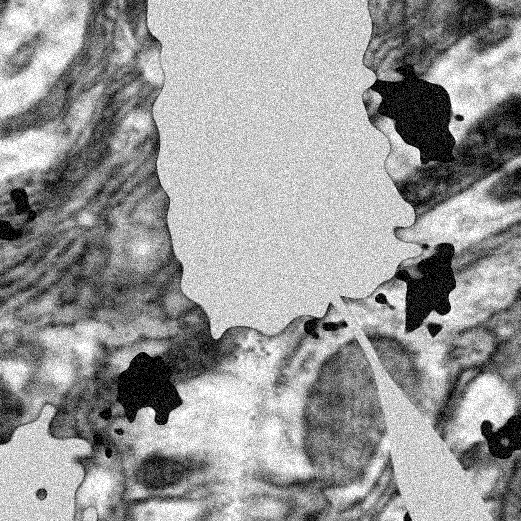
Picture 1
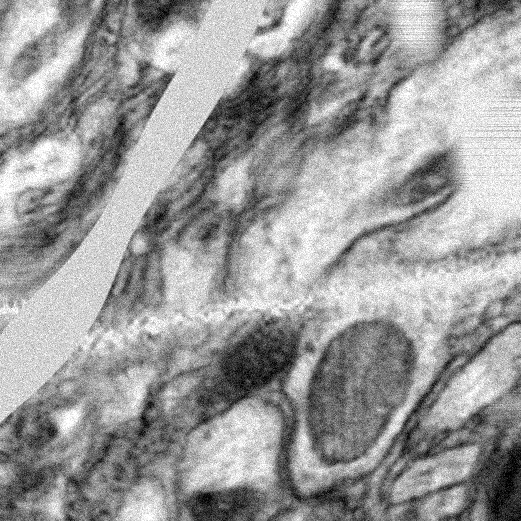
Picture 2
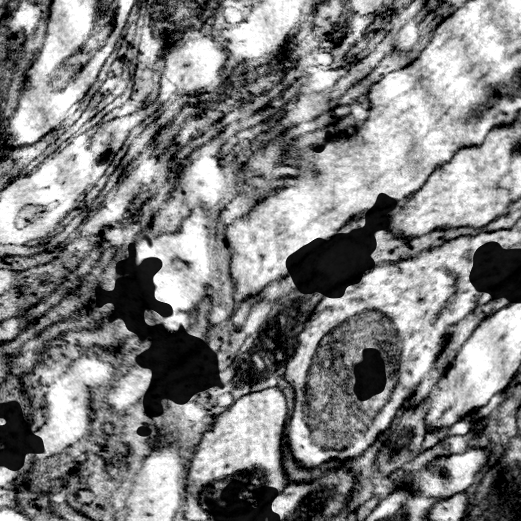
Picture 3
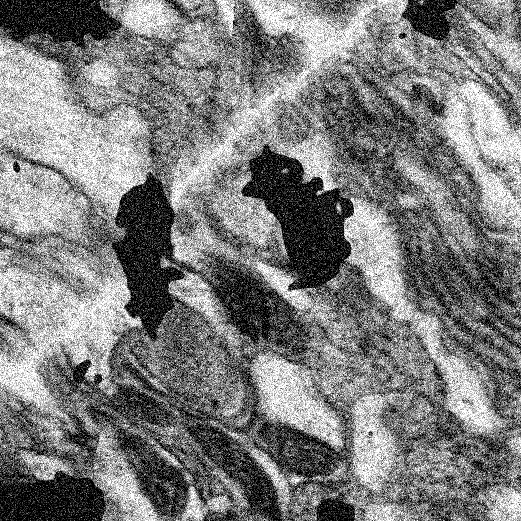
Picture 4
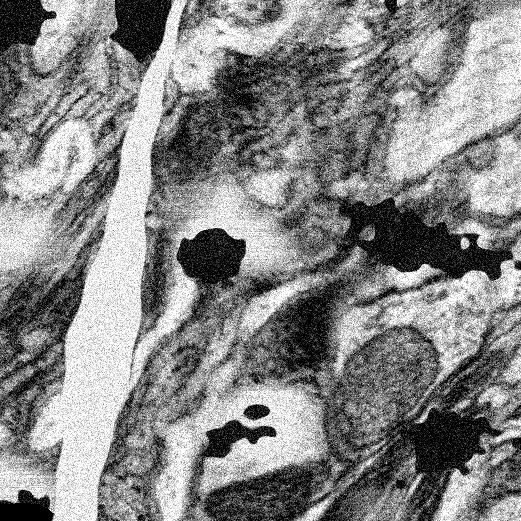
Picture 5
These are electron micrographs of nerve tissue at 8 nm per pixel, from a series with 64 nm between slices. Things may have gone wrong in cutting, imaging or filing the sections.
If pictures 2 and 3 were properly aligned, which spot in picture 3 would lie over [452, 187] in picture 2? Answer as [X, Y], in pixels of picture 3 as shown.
[428, 171]

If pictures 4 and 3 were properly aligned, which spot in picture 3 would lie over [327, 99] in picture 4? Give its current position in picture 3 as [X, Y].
[201, 136]

